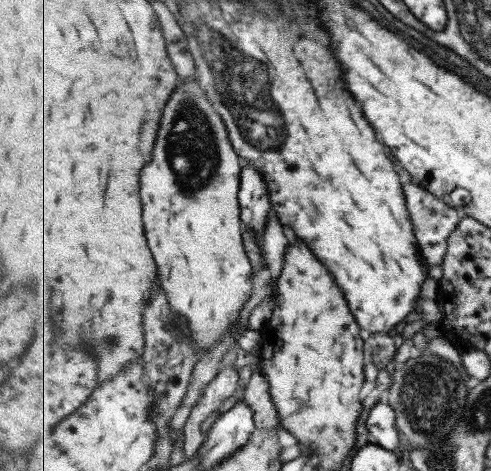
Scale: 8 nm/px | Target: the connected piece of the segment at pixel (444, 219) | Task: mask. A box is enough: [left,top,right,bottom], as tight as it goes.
[403,180,462,267]

